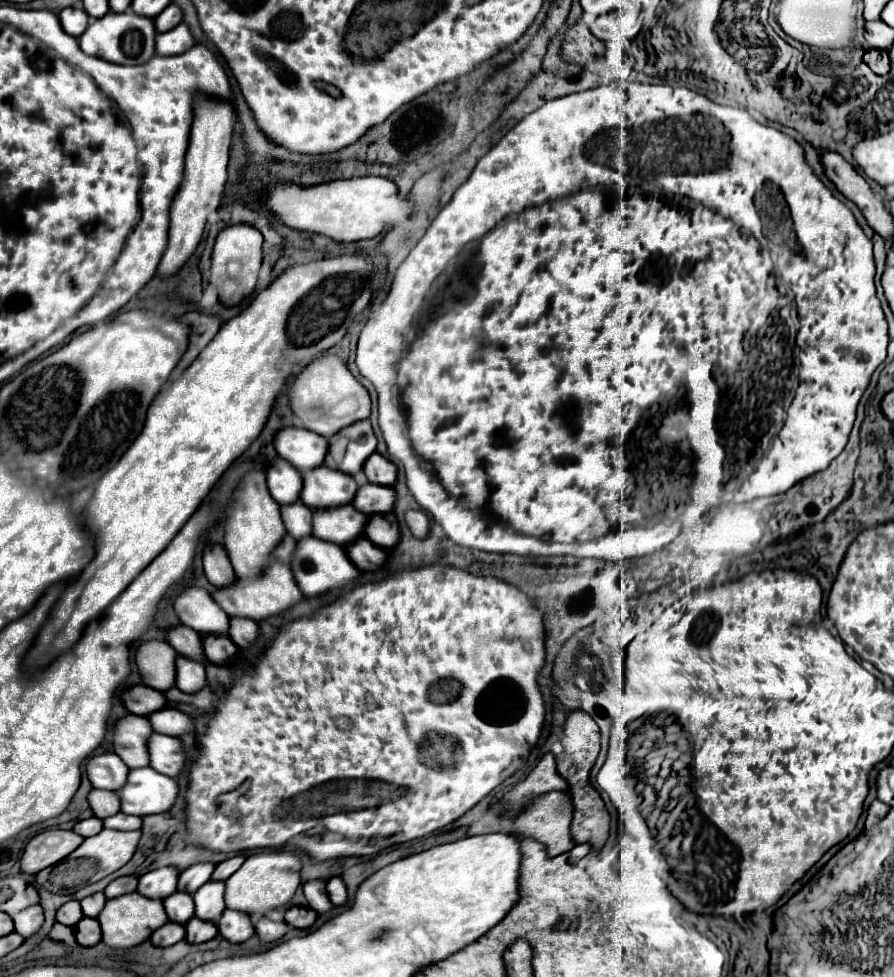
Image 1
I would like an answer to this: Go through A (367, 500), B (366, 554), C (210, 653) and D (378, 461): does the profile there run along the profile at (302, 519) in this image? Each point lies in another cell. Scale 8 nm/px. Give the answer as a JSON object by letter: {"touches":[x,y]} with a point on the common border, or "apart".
{"A":"apart","B":"apart","C":"apart","D":"apart"}

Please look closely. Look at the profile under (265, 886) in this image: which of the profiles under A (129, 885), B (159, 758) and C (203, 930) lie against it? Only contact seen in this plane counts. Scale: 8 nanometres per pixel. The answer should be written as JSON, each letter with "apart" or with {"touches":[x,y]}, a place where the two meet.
{"A":"apart","B":"apart","C":"apart"}

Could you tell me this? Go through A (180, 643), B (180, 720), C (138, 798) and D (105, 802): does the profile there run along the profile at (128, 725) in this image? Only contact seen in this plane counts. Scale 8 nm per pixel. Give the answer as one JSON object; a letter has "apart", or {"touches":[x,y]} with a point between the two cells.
{"A":"apart","B":{"touches":[150,724]},"C":{"touches":[139,766]},"D":"apart"}

